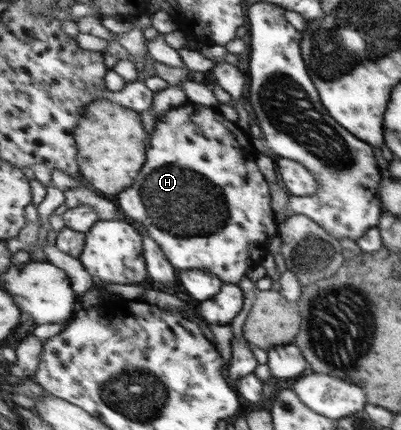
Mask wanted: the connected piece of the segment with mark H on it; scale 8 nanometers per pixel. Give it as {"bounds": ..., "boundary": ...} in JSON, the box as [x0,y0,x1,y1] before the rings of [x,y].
{"bounds":[117,101,279,284],"boundary":[[[188,101],[181,106],[173,107],[154,123],[151,144],[148,148],[147,163],[145,163],[133,186],[117,196],[119,207],[129,218],[133,218],[135,222],[141,222],[149,230],[149,234],[157,240],[157,244],[161,244],[163,252],[169,256],[169,260],[173,262],[175,268],[179,268],[179,270],[211,272],[219,276],[223,282],[239,284],[241,280],[248,276],[252,269],[261,265],[263,260],[265,260],[265,256],[269,254],[271,240],[279,236],[279,224],[275,211],[272,208],[271,189],[269,184],[267,184],[267,180],[265,180],[265,176],[263,176],[263,172],[259,170],[255,154],[251,150],[255,150],[255,146],[251,144],[248,133],[235,126],[235,122],[230,122],[223,118],[217,107],[206,107],[205,105]]]}

